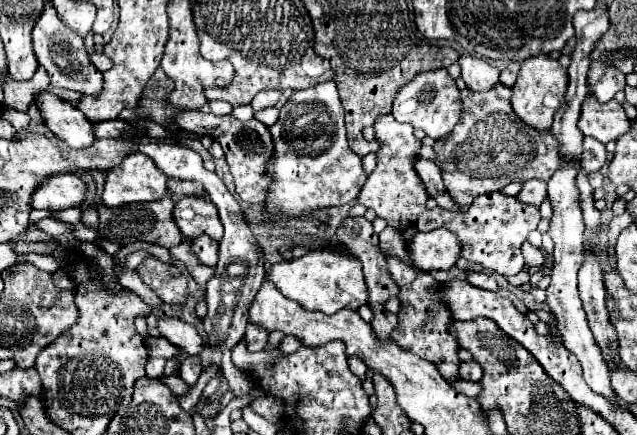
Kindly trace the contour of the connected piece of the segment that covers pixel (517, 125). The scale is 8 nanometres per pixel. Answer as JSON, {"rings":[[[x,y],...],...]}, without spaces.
{"rings":[[[497,82],[487,92],[465,88],[461,90],[461,100],[463,112],[459,124],[433,146],[445,188],[461,206],[469,206],[477,196],[501,190],[511,182],[527,182],[531,178],[549,180],[557,166],[561,166],[561,152],[557,152],[557,138],[553,138],[551,130],[543,130],[543,136],[525,136],[527,128],[515,118],[511,108],[509,86]]]}

